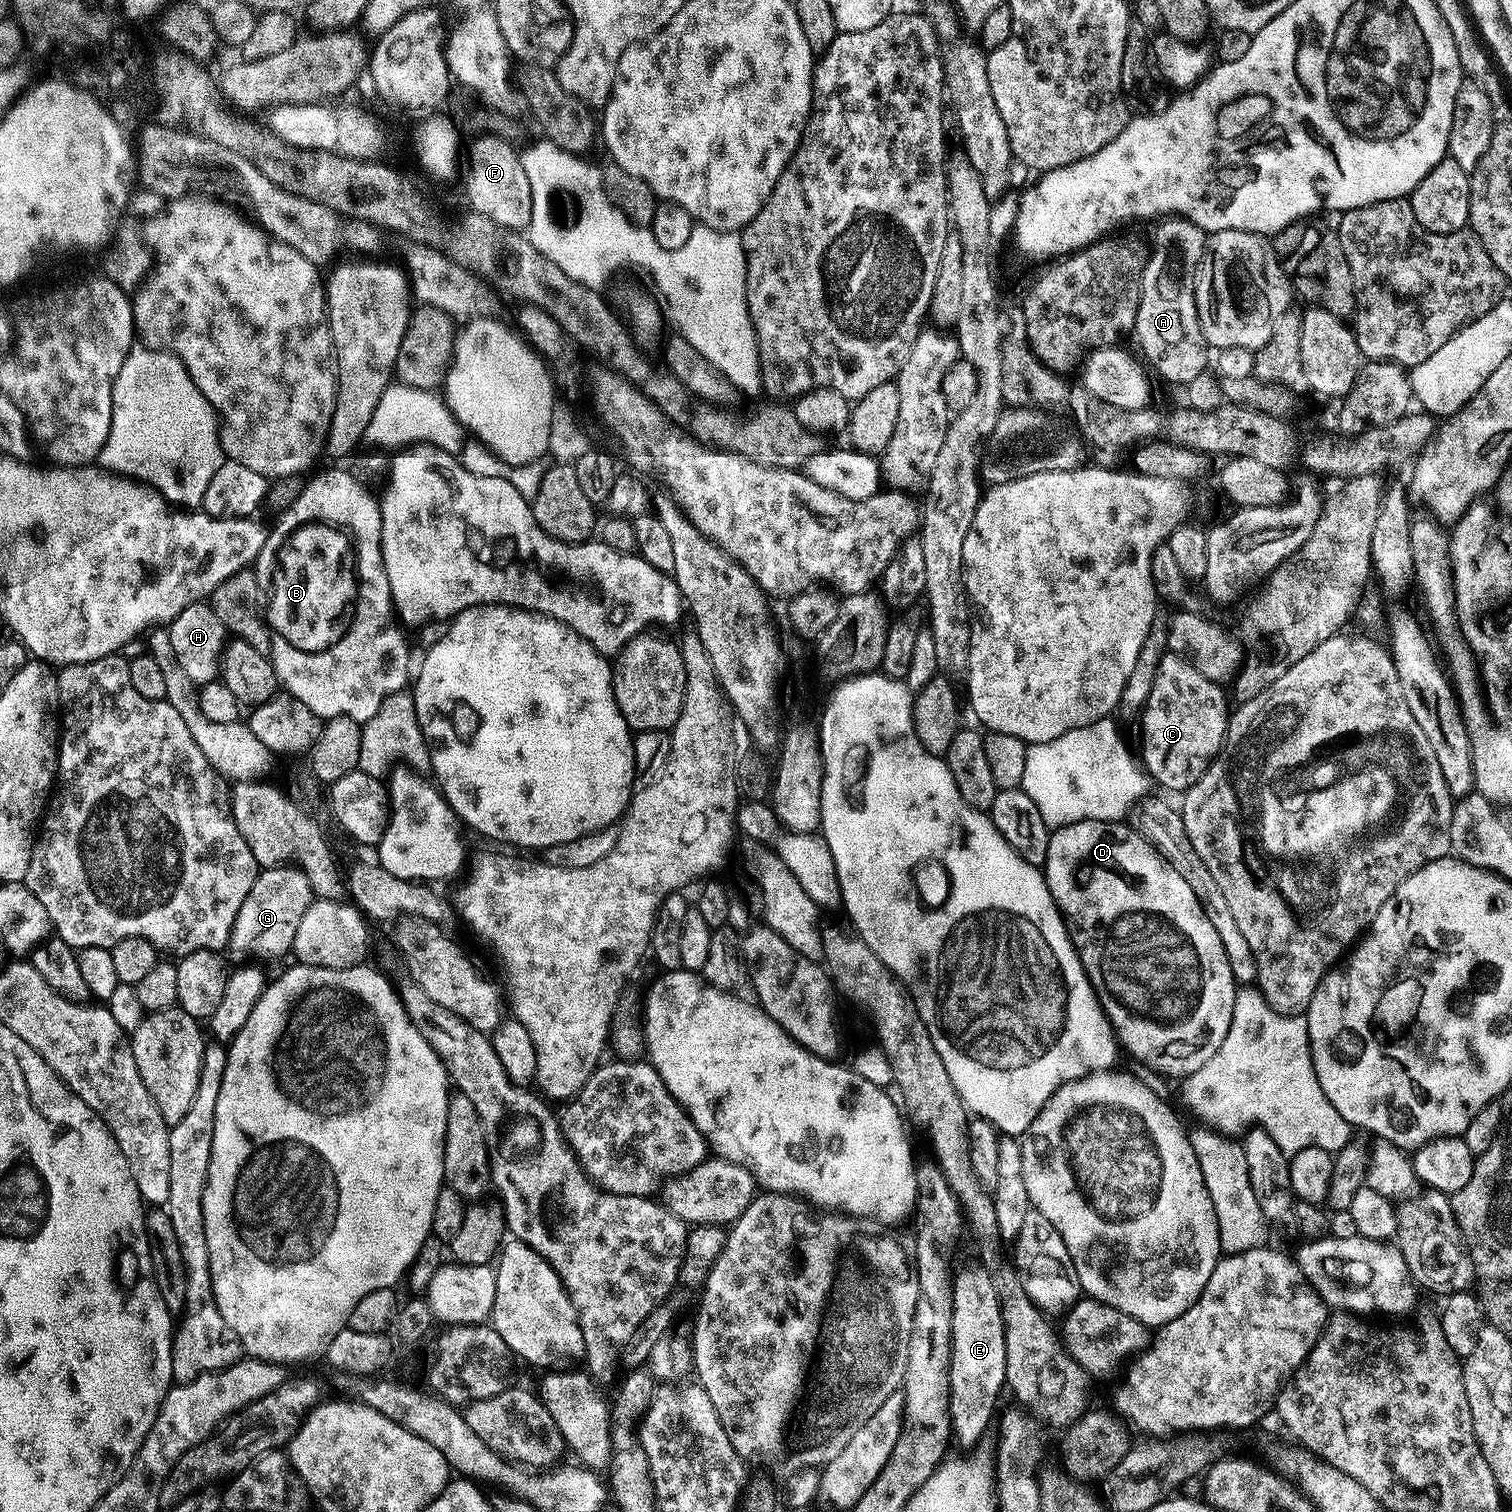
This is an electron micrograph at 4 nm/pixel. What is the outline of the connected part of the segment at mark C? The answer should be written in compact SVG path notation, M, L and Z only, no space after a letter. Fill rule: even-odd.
M1161 655L1150 694L1138 716L1142 768L1155 783L1157 780L1162 787L1183 794L1206 774L1212 759L1224 745L1228 729L1229 697L1226 692L1224 697L1224 692L1221 685L1198 674L1198 670L1181 656Z

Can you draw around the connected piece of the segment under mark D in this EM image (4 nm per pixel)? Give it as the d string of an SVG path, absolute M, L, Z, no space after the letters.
M1083 820L1055 829L1050 835L1050 846L1042 871L1050 894L1064 917L1064 925L1068 928L1088 980L1096 989L1096 997L1100 999L1100 1004L1116 1032L1119 1047L1123 1051L1125 1048L1134 1059L1149 1064L1154 1071L1161 1072L1164 1076L1185 1078L1202 1070L1202 1066L1206 1066L1206 1062L1210 1062L1210 1058L1218 1054L1218 1046L1222 1046L1222 1038L1226 1038L1226 1030L1230 1030L1230 1018L1234 1014L1234 998L1238 985L1230 970L1226 950L1222 950L1222 938L1218 938L1214 926L1210 926L1210 918L1206 918L1198 898L1194 898L1194 890L1190 890L1189 884L1186 883L1186 878L1182 878L1178 870L1171 868L1135 828L1124 822L1103 820Z

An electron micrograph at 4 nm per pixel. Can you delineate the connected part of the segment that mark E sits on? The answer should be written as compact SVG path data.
M964 1268L952 1281L952 1361L950 1362L949 1418L951 1435L972 1446L983 1434L996 1408L996 1395L1005 1391L1006 1338L998 1290L994 1290L991 1271Z

